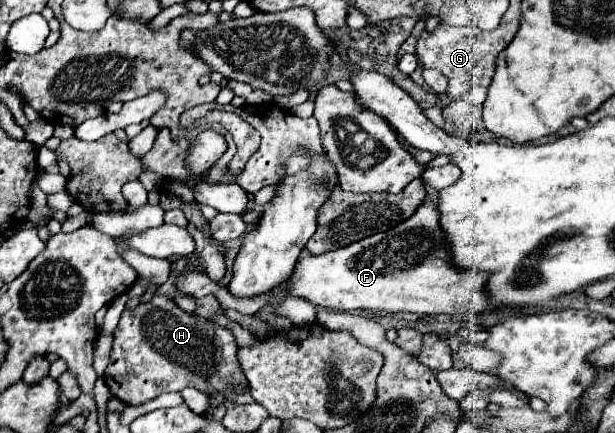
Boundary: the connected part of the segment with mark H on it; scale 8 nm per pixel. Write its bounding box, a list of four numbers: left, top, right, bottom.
[104,293,246,405]

